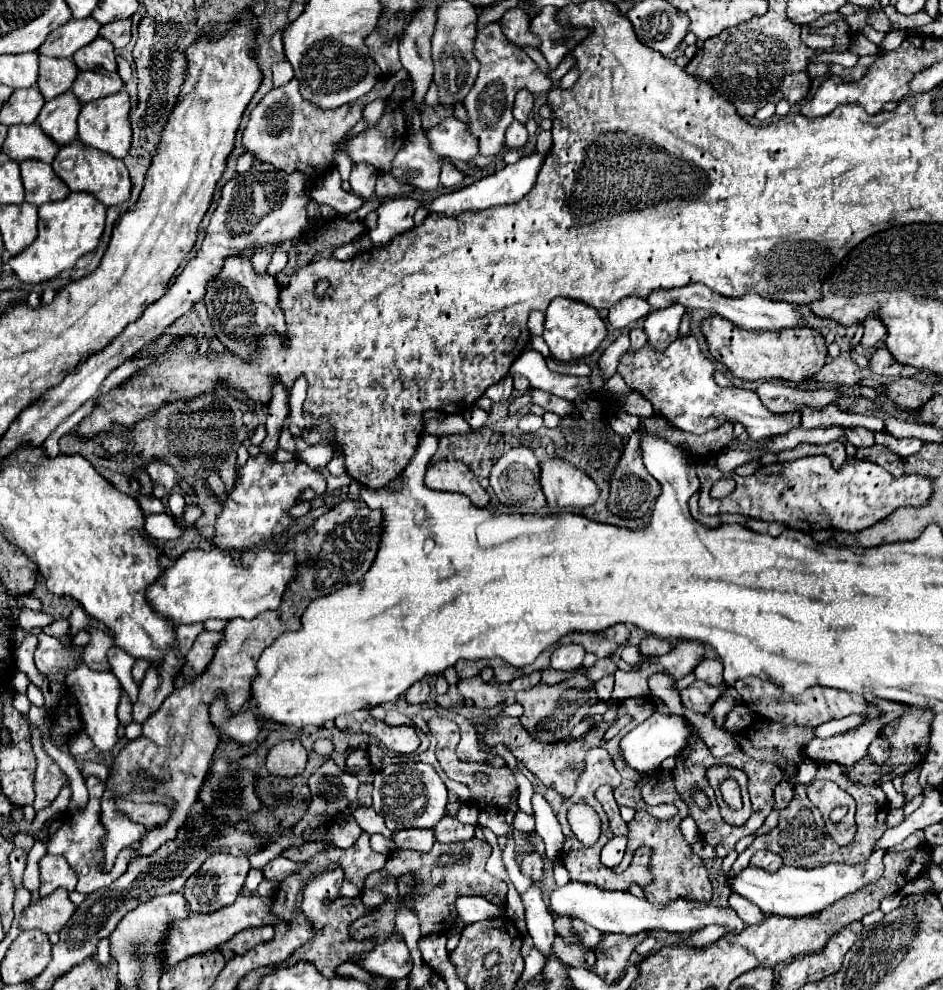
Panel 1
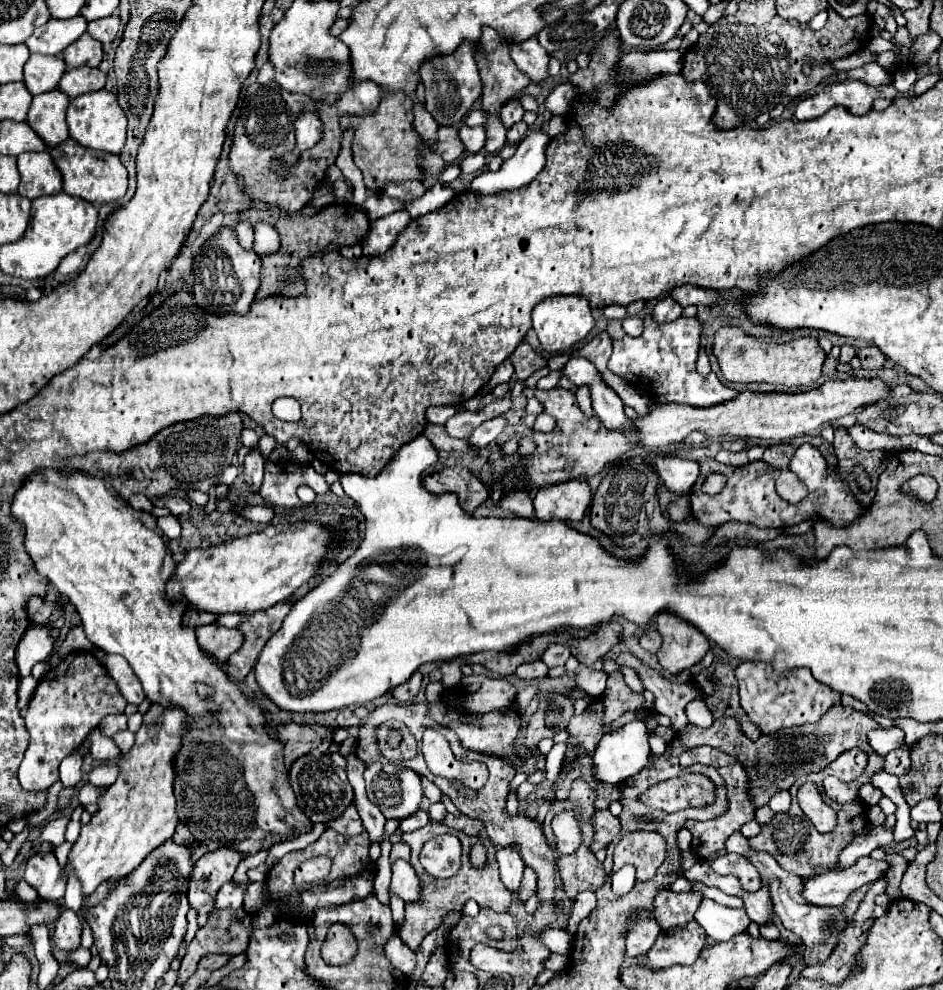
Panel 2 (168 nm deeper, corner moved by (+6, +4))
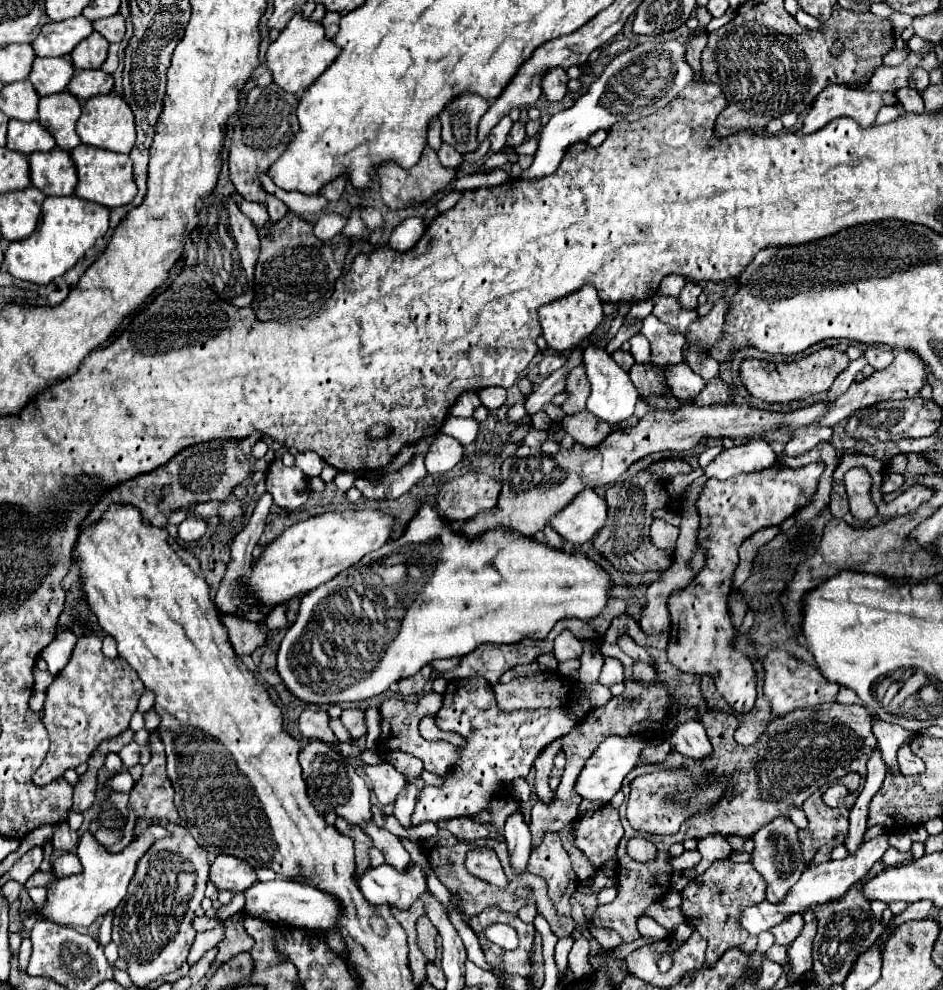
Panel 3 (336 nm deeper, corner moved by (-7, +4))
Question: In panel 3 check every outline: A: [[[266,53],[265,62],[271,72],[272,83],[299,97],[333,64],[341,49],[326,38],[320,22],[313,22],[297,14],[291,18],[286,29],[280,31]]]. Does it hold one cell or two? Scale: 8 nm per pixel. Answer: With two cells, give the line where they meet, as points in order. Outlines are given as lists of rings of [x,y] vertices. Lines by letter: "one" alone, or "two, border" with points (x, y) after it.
A: one

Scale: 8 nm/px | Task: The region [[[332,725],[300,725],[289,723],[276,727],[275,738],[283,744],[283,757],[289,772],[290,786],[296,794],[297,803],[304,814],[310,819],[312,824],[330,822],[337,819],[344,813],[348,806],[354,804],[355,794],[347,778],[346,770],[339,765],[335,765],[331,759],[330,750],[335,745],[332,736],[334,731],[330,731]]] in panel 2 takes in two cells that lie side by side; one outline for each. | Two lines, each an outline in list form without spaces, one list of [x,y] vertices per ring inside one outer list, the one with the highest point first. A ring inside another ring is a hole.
[[[289,723],[278,725],[276,727],[275,738],[278,738],[283,744],[283,757],[287,768],[291,768],[295,760],[300,759],[303,755],[307,755],[309,751],[320,750],[324,754],[329,754],[332,747],[335,745],[332,736],[334,731],[330,731],[332,725],[300,725],[297,723]]]
[[[320,750],[309,751],[307,755],[295,760],[288,772],[297,803],[312,824],[333,821],[342,815],[348,806],[354,804],[355,794],[346,770],[335,765],[330,753],[324,754]]]

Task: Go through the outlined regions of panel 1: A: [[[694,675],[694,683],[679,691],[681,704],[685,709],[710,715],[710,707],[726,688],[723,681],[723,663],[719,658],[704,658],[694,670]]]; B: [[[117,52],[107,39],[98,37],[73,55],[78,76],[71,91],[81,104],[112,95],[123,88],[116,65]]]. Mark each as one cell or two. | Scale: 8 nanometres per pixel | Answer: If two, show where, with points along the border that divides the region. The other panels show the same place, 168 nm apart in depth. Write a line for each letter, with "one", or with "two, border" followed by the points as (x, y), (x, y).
A: two, border (696, 680), (704, 680), (723, 689)
B: two, border (79, 71), (102, 69), (115, 72)

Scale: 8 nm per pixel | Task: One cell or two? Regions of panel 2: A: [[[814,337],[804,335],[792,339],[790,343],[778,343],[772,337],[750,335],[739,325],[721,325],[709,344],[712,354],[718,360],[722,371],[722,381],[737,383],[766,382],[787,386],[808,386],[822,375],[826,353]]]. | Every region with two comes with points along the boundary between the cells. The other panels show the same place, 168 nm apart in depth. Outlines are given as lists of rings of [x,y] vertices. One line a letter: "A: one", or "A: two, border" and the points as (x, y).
A: one

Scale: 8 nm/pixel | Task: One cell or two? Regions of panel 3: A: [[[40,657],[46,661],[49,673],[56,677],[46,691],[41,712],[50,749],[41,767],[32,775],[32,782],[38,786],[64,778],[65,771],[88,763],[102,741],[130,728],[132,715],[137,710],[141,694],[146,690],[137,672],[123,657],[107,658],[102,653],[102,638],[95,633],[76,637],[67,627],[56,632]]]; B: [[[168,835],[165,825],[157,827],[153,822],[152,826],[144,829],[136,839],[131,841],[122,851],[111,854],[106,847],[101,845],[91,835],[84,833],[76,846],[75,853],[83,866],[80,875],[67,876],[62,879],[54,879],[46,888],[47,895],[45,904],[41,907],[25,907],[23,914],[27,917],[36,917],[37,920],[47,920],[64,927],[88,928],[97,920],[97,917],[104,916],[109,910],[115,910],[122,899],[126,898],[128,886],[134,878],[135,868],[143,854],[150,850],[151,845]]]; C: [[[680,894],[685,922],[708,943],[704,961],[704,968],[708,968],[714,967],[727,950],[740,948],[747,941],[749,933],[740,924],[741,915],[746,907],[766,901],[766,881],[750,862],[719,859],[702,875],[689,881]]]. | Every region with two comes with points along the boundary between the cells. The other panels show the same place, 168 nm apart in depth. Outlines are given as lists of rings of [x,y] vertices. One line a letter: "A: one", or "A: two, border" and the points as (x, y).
A: two, border (78, 637), (67, 662), (56, 676)
B: one
C: one

